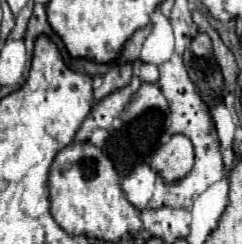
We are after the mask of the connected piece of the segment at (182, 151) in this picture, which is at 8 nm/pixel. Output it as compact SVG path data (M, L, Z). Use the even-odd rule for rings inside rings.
M176 134L162 144L150 160L150 168L160 174L164 182L178 182L178 178L184 178L192 170L192 164L194 148L192 142L182 134Z

